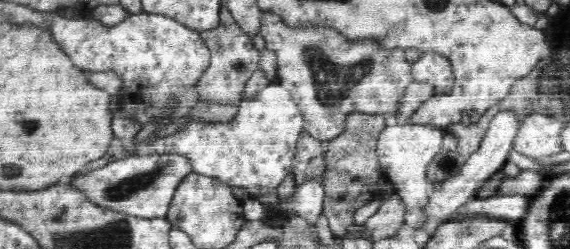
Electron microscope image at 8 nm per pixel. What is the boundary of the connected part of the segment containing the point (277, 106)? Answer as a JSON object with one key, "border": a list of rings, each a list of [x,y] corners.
{"border":[[[272,82],[252,99],[241,99],[234,120],[204,123],[192,119],[175,133],[150,142],[148,152],[185,156],[192,160],[196,173],[245,188],[251,198],[256,198],[258,194],[277,192],[276,188],[290,174],[303,126],[304,117],[292,95],[279,83]]]}

